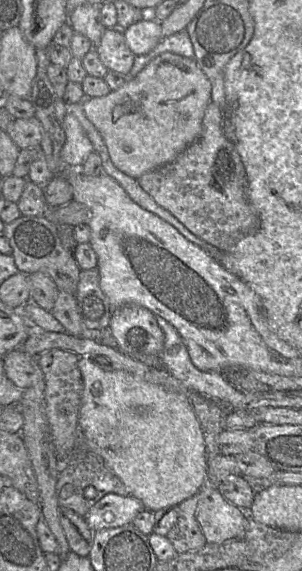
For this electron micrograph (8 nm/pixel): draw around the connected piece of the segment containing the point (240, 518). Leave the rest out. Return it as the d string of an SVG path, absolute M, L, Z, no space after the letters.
M218 488L207 490L205 494L198 502L196 519L206 543L241 539L247 528L247 512L228 502Z

